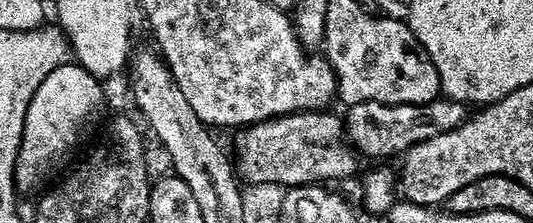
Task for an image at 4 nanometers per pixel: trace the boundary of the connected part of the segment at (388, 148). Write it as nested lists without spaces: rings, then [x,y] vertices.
[[[437,100],[437,101],[431,102],[430,104],[422,104],[421,106],[391,106],[390,104],[360,103],[357,106],[351,107],[351,109],[347,111],[347,113],[349,114],[348,114],[348,118],[346,114],[346,137],[349,143],[351,143],[351,145],[355,147],[355,149],[359,151],[361,155],[366,154],[370,158],[396,158],[397,157],[396,159],[399,159],[401,156],[407,154],[410,148],[414,148],[415,146],[417,146],[418,144],[422,144],[426,140],[434,140],[434,136],[442,136],[446,132],[454,132],[454,128],[458,128],[459,126],[461,126],[462,123],[468,121],[470,117],[469,107],[465,105],[465,103],[454,102],[451,100]]]

